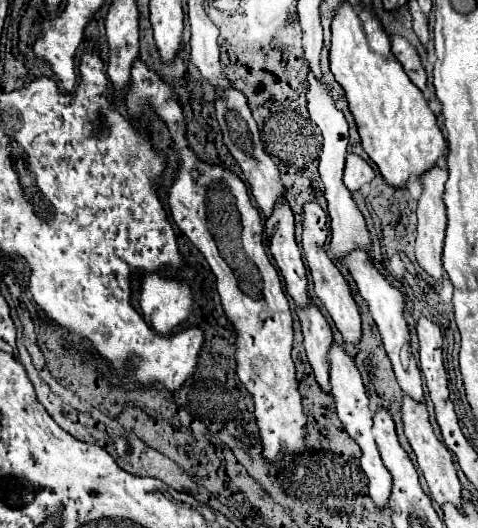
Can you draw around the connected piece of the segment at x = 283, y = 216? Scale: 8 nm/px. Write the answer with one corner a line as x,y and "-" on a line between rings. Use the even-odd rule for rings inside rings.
287,200
285,208
277,208
277,212
273,212
273,216
267,218
265,238
285,280
287,294
295,300
299,308
305,308
311,300
307,294
307,270
301,260
301,250
293,236
293,212

